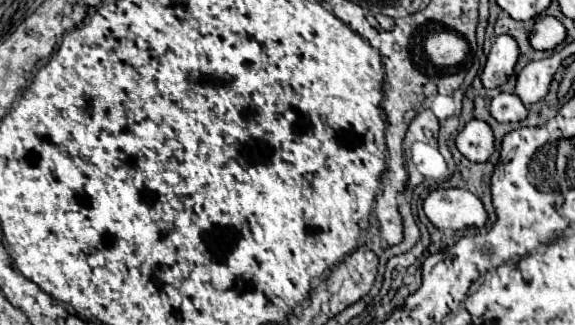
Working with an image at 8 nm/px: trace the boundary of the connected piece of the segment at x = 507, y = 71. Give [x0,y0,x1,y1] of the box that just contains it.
[481,35,519,89]

